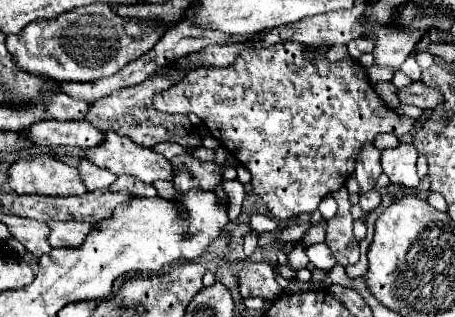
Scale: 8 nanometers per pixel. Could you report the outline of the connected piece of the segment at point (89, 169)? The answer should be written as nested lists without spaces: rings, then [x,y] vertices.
[[[82,160],[78,170],[80,170],[82,182],[88,186],[88,190],[108,190],[116,180],[116,174],[112,174],[108,170],[102,170],[88,160]]]

